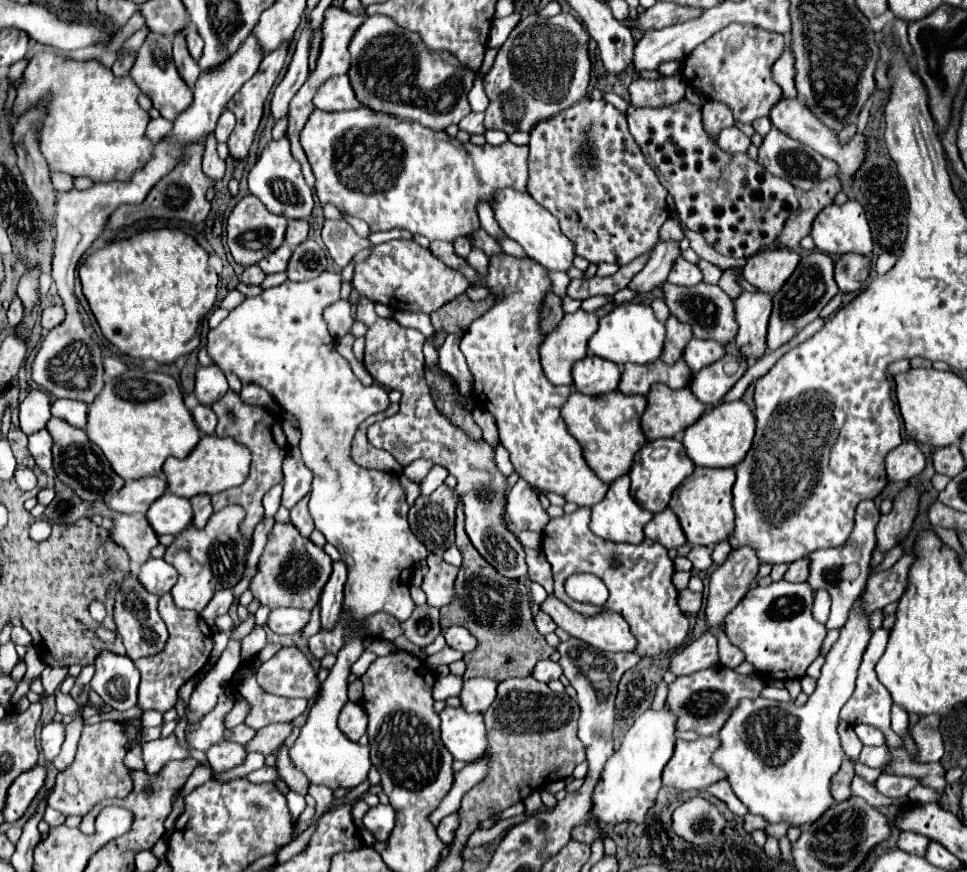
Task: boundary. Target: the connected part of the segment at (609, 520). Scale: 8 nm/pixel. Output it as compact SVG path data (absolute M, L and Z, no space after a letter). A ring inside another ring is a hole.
M620 476L610 484L608 496L592 506L590 530L596 536L624 544L640 544L644 540L642 528L652 520L652 512L640 508L628 488L628 476Z

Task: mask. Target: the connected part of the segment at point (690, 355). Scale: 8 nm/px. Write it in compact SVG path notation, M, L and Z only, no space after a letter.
M692 338L684 350L684 360L692 372L698 372L700 368L706 368L708 364L714 364L716 360L720 360L724 354L726 354L726 348L722 344L716 344L714 340Z

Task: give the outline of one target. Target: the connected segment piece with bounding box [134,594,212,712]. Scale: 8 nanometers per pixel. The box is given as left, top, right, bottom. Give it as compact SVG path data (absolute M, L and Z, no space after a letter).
M170 594L160 596L158 610L160 610L162 620L168 626L170 638L168 638L166 648L162 652L158 652L156 656L140 658L134 662L142 674L142 682L140 682L140 690L138 690L138 708L142 712L146 712L146 710L166 712L166 710L170 710L178 700L180 686L184 682L188 682L198 670L204 668L204 664L208 662L210 652L212 652L212 630L200 618L198 612L176 608Z

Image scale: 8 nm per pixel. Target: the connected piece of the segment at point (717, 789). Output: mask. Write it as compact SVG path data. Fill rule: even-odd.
M720 780L720 782L712 784L712 786L708 786L708 792L710 792L710 794L714 794L716 798L720 798L722 802L726 802L726 804L728 804L728 808L730 808L734 814L738 814L738 816L744 816L744 814L748 812L748 810L744 808L744 804L740 804L738 796L732 792L732 788L730 788L728 780Z

